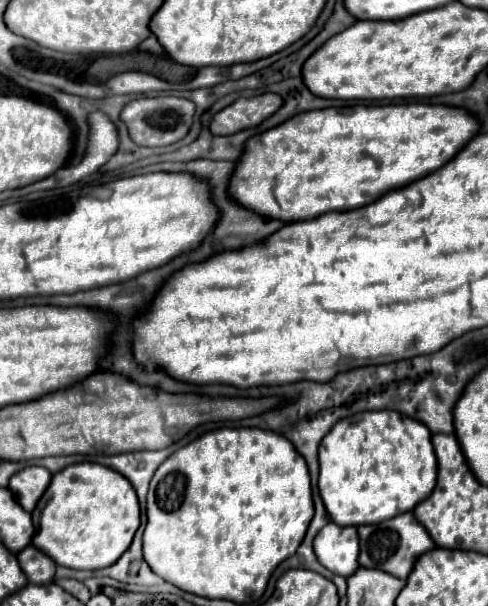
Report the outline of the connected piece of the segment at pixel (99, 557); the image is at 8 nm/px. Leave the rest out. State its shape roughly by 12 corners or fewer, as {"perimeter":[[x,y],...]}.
{"perimeter":[[84,461],[52,475],[32,545],[110,567],[140,527],[134,487]]}

